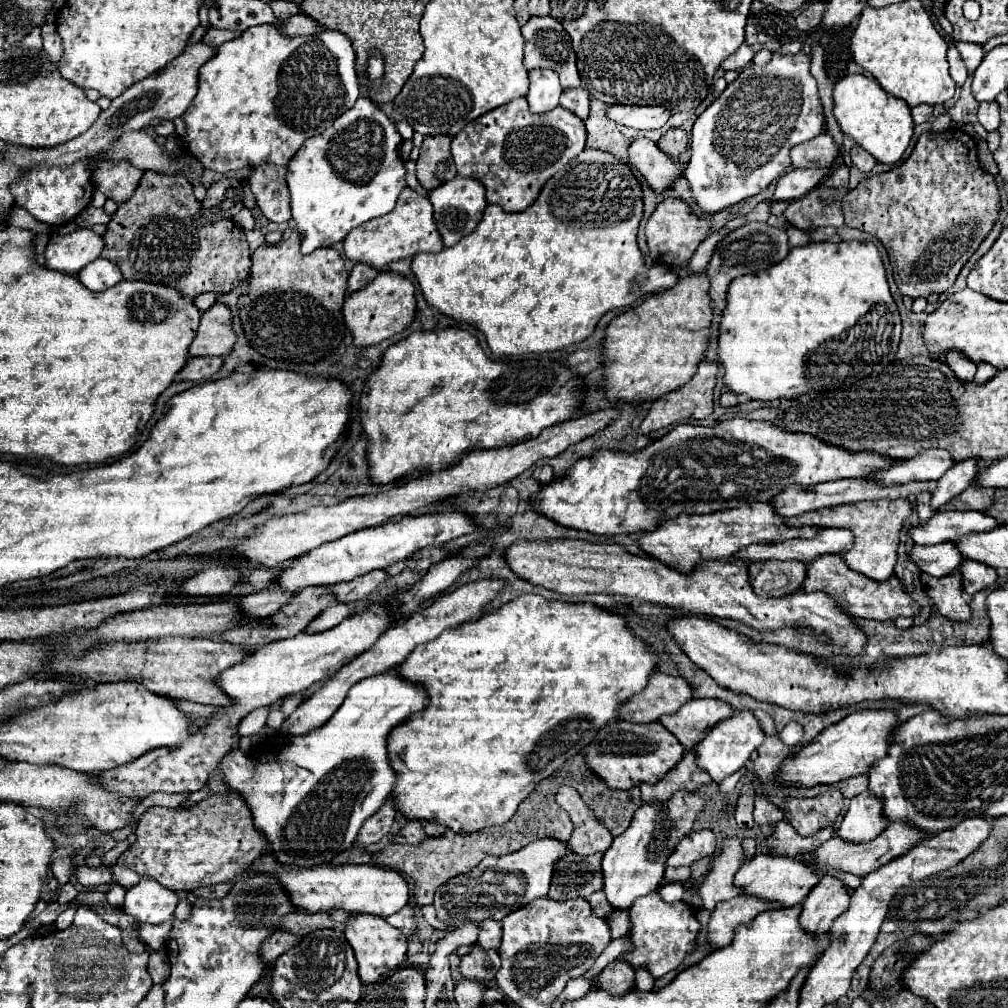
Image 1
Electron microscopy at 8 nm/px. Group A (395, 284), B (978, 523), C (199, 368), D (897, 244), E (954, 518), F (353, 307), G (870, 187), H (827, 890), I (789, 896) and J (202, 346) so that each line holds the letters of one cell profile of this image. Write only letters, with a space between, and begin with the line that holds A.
A F
B E
C
D G
H
I
J

